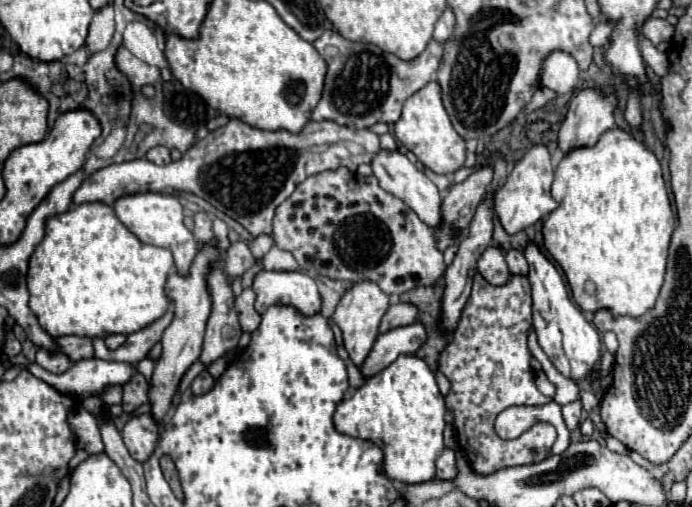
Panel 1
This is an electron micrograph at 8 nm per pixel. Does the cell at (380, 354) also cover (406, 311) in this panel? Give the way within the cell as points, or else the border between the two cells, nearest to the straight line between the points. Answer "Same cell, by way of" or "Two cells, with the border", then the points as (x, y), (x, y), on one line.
Two cells, with the border (378, 334), (386, 333), (391, 329), (397, 329), (397, 327), (412, 325), (416, 322)

